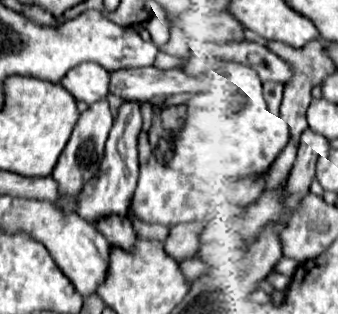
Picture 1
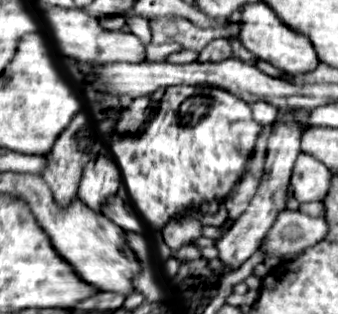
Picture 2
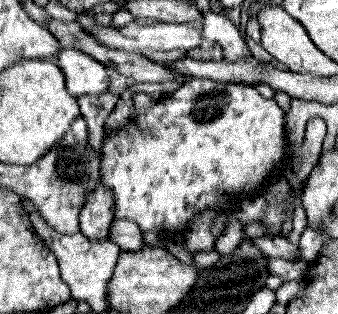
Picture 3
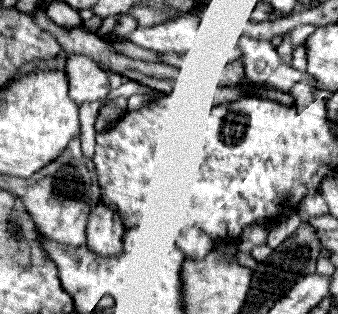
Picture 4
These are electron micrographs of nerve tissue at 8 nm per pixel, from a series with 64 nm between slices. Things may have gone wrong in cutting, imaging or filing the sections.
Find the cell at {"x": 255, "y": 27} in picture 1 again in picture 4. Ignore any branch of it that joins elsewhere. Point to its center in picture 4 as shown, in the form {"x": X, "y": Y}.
{"x": 332, "y": 56}

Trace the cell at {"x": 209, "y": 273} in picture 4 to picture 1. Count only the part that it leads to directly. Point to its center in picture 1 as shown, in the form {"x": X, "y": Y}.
{"x": 145, "y": 288}

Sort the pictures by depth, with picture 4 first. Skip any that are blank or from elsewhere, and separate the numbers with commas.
4, 3, 2, 1

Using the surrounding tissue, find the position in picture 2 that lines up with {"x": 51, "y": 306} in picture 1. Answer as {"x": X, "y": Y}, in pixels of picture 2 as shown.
{"x": 39, "y": 297}

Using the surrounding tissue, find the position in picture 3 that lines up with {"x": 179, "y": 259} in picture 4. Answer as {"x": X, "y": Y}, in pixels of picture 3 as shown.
{"x": 118, "y": 257}

